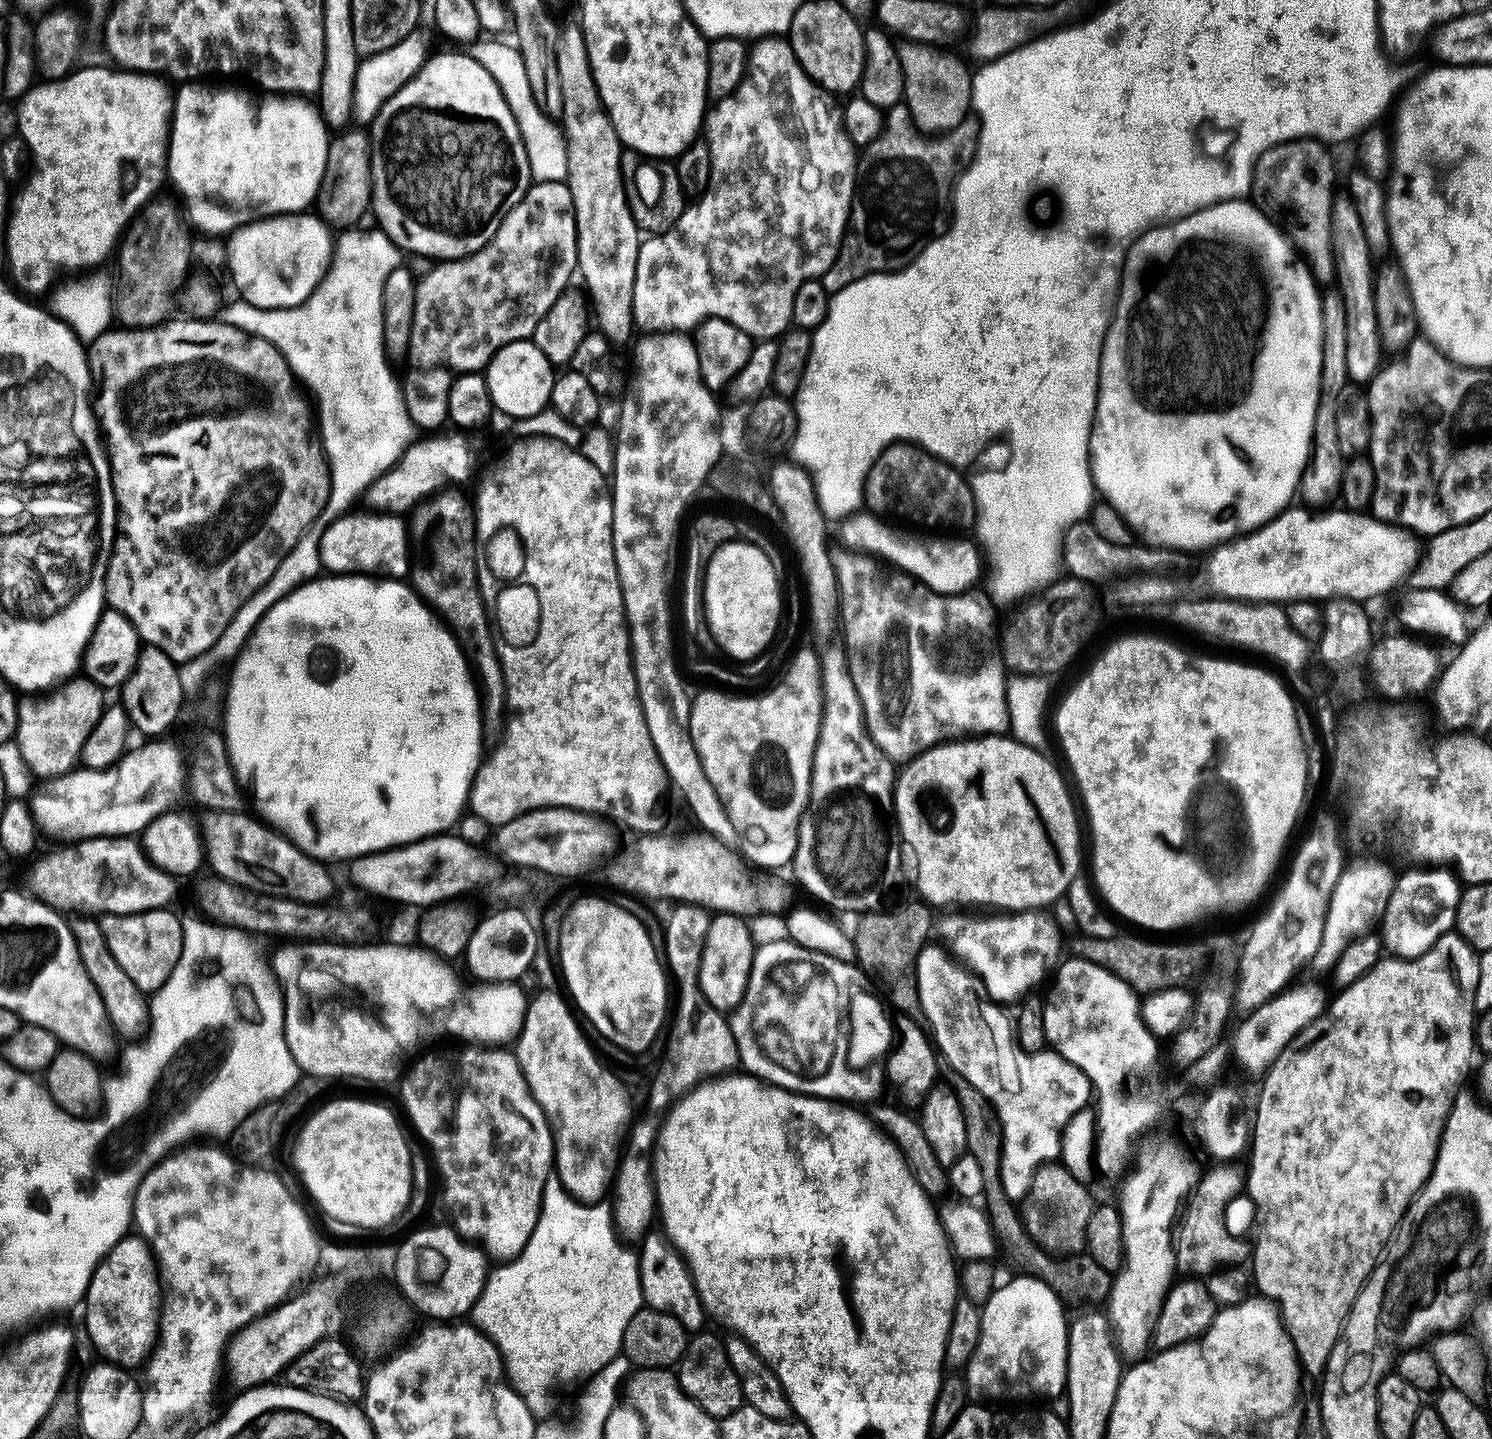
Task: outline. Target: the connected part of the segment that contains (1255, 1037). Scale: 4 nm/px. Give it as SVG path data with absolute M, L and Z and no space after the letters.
M1308 984L1305 988L1294 987L1280 991L1240 1020L1242 1022L1232 1038L1232 1056L1252 1076L1259 1077L1267 1072L1268 1067L1278 1058L1278 1054L1286 1050L1288 1043L1301 1030L1320 1019L1330 1003L1329 993L1324 993L1316 984Z

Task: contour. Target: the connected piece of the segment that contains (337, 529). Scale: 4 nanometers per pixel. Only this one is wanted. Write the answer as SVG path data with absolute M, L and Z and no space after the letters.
M345 514L337 520L329 520L323 526L320 538L320 566L328 574L383 574L388 578L404 578L409 575L408 540L410 528L396 514Z

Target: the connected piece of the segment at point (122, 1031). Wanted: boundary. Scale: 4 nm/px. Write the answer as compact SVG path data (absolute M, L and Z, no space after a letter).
M80 914L71 921L71 925L74 942L82 958L82 966L86 966L86 974L90 974L90 982L94 982L102 998L102 1006L106 1006L106 1014L112 1024L112 1031L117 1037L124 1039L125 1036L125 1041L139 1041L148 1031L150 1004L145 993L140 992L138 986L134 986L134 982L130 982L126 970L122 970L122 966L118 966L117 960L114 959L114 954L110 954L110 946L102 934L99 919Z

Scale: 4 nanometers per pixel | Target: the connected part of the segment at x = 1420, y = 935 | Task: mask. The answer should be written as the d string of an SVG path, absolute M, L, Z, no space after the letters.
M1412 866L1409 872L1401 871L1390 894L1390 902L1382 921L1382 944L1393 957L1413 960L1426 954L1438 938L1453 931L1456 926L1456 911L1462 891L1461 881L1455 871L1444 866Z

